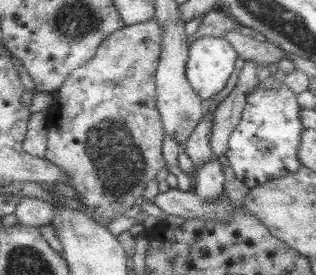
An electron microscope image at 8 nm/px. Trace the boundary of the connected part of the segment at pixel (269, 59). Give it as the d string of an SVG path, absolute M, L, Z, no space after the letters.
M229 31L225 39L231 43L240 58L257 64L262 63L273 69L279 67L282 57L286 56L285 51L274 43L268 40L259 41L252 36L240 34L240 32Z

